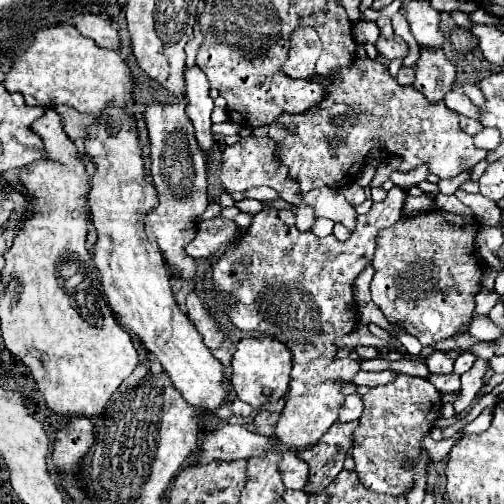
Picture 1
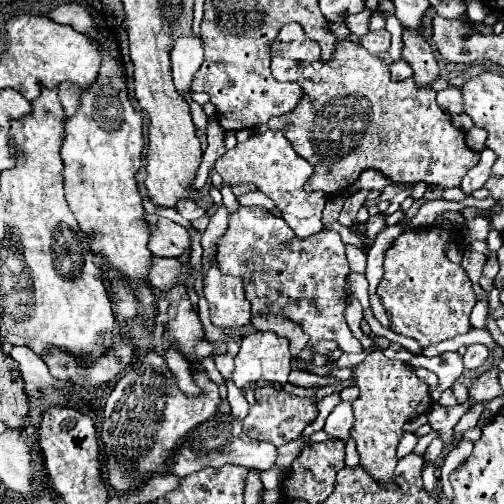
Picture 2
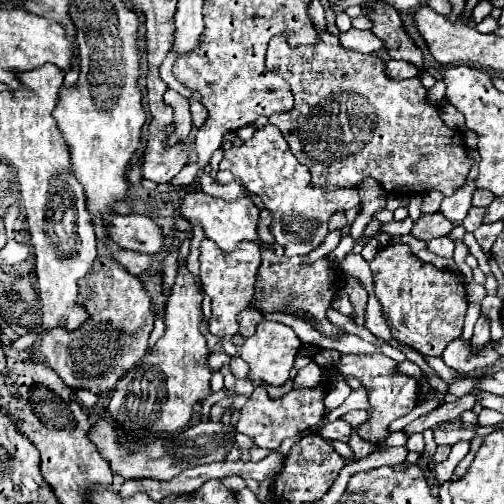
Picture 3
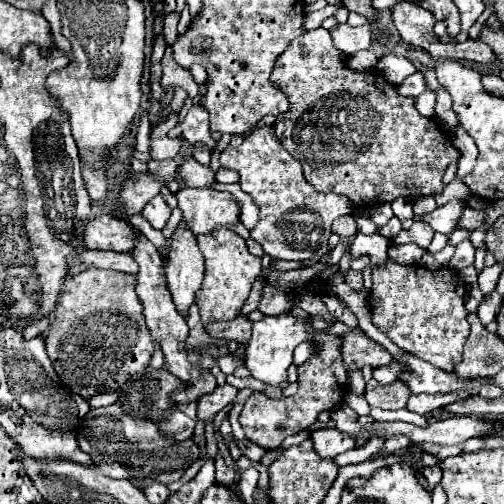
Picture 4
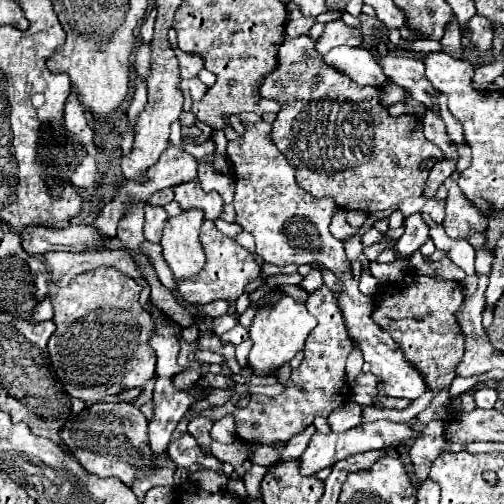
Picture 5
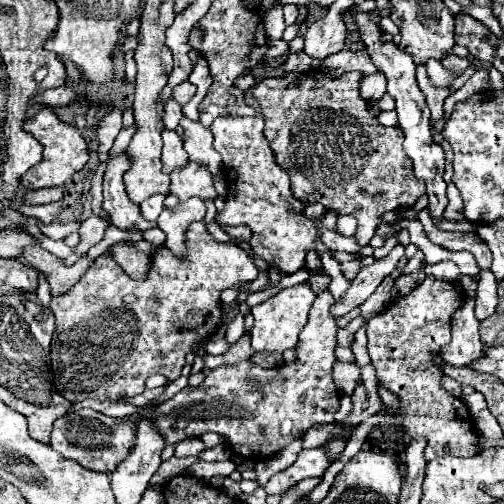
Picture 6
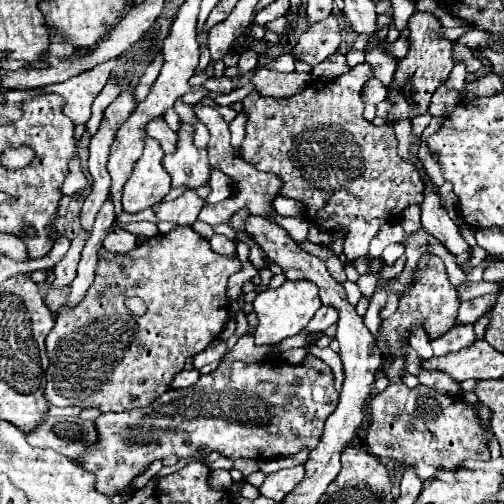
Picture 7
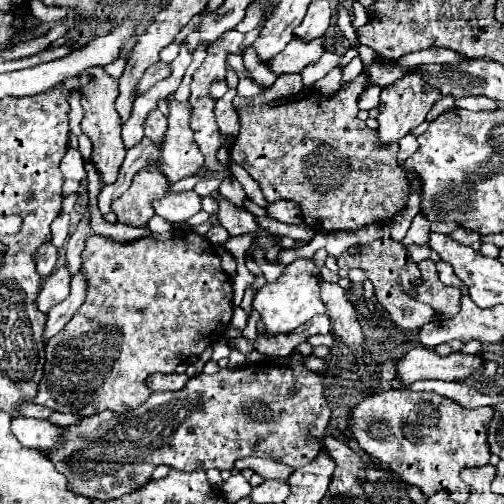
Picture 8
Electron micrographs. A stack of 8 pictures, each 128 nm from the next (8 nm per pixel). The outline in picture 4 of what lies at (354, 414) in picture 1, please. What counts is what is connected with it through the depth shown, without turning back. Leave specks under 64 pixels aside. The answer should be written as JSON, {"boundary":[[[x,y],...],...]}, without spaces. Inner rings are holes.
{"boundary":[[[320,428],[312,434],[312,444],[320,458],[336,458],[342,452],[356,448],[356,438],[356,435],[336,428]]]}

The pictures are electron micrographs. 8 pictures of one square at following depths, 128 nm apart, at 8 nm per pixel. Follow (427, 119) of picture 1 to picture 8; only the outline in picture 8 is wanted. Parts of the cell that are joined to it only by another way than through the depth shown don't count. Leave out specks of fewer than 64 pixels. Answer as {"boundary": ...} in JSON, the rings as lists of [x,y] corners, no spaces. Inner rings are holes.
{"boundary":[[[360,74],[352,84],[348,84],[346,88],[340,88],[336,94],[332,96],[322,96],[318,92],[310,92],[310,96],[302,98],[302,100],[294,100],[294,102],[284,102],[284,104],[272,104],[272,106],[254,106],[254,108],[242,108],[240,112],[240,134],[234,142],[234,146],[230,148],[230,158],[232,162],[240,164],[260,186],[264,198],[268,202],[276,202],[276,200],[292,200],[300,206],[302,210],[302,218],[304,222],[312,228],[312,230],[358,230],[364,228],[368,224],[374,222],[382,222],[382,220],[390,220],[394,218],[408,202],[410,196],[410,184],[406,174],[400,170],[398,162],[396,162],[396,154],[398,154],[398,144],[388,144],[388,148],[380,148],[380,142],[376,140],[376,130],[370,130],[362,120],[356,118],[358,114],[358,96],[364,90],[364,76]]]}

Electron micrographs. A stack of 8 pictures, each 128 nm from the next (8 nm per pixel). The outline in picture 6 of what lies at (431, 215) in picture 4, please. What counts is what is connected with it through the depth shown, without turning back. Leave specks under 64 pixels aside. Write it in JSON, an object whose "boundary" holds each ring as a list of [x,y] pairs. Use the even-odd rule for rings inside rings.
{"boundary":[[[398,244],[386,258],[376,260],[368,268],[362,268],[358,272],[358,276],[352,280],[350,288],[342,294],[342,298],[332,304],[332,308],[330,308],[332,312],[330,314],[334,318],[340,318],[340,316],[348,314],[352,308],[364,304],[364,300],[376,290],[376,286],[382,282],[382,278],[394,272],[394,268],[396,268],[396,264],[398,264],[398,260],[402,256],[404,256],[404,246]]]}

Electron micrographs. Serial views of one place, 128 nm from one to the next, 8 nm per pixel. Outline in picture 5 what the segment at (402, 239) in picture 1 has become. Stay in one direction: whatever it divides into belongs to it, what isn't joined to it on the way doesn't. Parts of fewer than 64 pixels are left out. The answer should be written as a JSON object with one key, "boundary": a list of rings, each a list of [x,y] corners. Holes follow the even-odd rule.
{"boundary":[[[408,274],[402,282],[386,284],[384,292],[386,296],[372,312],[372,320],[384,328],[392,340],[396,340],[404,352],[404,358],[424,376],[426,388],[434,392],[430,406],[416,416],[418,422],[428,424],[432,420],[454,420],[452,396],[448,394],[448,388],[456,376],[454,368],[464,354],[464,336],[460,336],[460,328],[456,324],[456,310],[464,302],[462,286],[452,280]]]}

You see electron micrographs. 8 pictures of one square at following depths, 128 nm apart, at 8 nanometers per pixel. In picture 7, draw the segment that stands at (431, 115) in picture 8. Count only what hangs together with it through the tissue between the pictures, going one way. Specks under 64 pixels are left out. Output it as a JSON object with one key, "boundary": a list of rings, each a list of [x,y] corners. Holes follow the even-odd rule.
{"boundary":[[[456,62],[452,71],[449,74],[447,80],[447,86],[450,89],[454,89],[458,92],[463,92],[465,90],[465,85],[473,81],[474,79],[480,78],[481,76],[485,76],[492,72],[492,66],[486,65],[486,71],[478,71],[475,73],[469,73],[465,69],[465,65],[463,62]]]}

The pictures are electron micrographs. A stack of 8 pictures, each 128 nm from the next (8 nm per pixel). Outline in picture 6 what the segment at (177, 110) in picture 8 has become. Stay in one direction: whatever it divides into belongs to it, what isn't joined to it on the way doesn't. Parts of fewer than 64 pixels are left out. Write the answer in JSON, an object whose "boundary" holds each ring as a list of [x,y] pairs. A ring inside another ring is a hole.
{"boundary":[[[188,162],[184,168],[174,170],[170,174],[170,178],[172,178],[170,192],[176,194],[182,202],[188,200],[190,196],[198,196],[202,200],[216,198],[212,174],[208,172],[206,166],[200,166],[196,162]]]}

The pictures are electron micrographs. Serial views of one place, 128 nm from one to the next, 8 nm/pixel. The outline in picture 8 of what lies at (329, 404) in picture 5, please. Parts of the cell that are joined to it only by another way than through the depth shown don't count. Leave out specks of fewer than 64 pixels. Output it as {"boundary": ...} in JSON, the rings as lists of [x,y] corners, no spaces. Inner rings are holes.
{"boundary":[[[248,364],[238,370],[222,368],[216,374],[198,374],[188,380],[180,392],[152,392],[152,396],[138,408],[124,414],[100,412],[82,418],[64,432],[64,444],[46,450],[56,470],[68,480],[68,490],[86,498],[114,500],[140,484],[150,480],[156,466],[166,464],[180,472],[194,470],[232,470],[234,462],[244,456],[258,456],[278,460],[294,470],[310,464],[320,454],[320,440],[326,434],[330,420],[330,406],[324,398],[324,382],[338,382],[340,378],[324,378],[308,368],[276,366],[276,364]]]}

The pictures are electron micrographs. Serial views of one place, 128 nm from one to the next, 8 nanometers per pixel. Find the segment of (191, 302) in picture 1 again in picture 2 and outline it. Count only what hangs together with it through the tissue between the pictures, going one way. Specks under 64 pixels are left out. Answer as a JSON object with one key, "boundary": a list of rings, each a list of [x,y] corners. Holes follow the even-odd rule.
{"boundary":[[[152,258],[146,280],[154,288],[168,290],[170,300],[184,300],[188,298],[188,294],[186,294],[186,288],[176,280],[176,276],[180,274],[182,274],[182,264],[176,258]]]}

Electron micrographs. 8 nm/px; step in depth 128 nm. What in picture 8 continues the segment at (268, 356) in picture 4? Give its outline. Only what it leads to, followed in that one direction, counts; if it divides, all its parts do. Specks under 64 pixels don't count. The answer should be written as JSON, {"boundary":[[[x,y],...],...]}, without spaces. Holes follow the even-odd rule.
{"boundary":[[[296,258],[292,264],[288,264],[284,268],[282,276],[276,282],[266,284],[256,292],[252,306],[254,306],[254,310],[260,312],[268,334],[296,330],[298,326],[308,322],[308,318],[314,318],[314,316],[326,312],[326,306],[320,298],[320,270],[316,268],[316,264],[312,260]]]}

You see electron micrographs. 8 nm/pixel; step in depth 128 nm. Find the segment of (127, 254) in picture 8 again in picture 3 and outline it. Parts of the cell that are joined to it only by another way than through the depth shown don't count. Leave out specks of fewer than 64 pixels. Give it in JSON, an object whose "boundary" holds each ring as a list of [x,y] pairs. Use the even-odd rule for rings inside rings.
{"boundary":[[[204,238],[200,242],[200,280],[204,292],[212,300],[212,316],[208,320],[208,330],[214,336],[220,338],[232,338],[238,332],[238,322],[236,316],[244,308],[250,306],[252,296],[254,296],[254,278],[260,268],[260,248],[254,242],[240,242],[236,250],[232,252],[222,252],[216,242]],[[108,264],[108,266],[102,266],[100,270],[90,272],[82,280],[78,280],[76,302],[86,308],[88,320],[72,332],[68,332],[64,324],[52,328],[40,340],[40,352],[44,354],[46,364],[64,380],[66,386],[74,390],[90,390],[92,394],[112,392],[116,388],[116,382],[146,354],[146,342],[152,332],[155,317],[151,299],[136,276],[128,274],[118,264]]]}

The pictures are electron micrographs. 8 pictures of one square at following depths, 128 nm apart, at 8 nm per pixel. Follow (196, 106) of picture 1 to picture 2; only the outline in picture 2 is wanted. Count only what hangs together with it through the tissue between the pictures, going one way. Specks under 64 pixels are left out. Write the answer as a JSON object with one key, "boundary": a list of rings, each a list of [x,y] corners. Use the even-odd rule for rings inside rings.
{"boundary":[[[190,32],[188,36],[180,36],[172,48],[172,76],[176,90],[180,94],[190,92],[188,84],[192,84],[194,72],[200,68],[204,60],[204,48],[200,36]]]}

